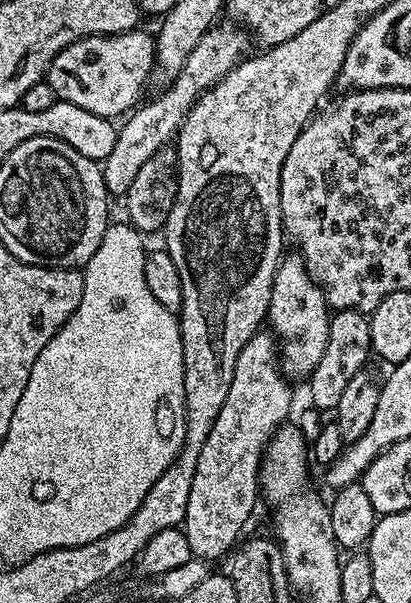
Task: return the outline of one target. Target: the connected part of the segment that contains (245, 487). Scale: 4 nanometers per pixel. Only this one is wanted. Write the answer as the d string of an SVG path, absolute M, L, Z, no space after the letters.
M260 329L250 338L248 345L240 349L240 357L236 357L236 373L232 373L228 397L220 408L220 417L216 417L216 425L212 425L212 433L208 433L208 441L204 441L204 449L200 449L200 457L196 461L196 477L192 481L192 493L188 496L186 519L181 526L193 558L225 560L243 538L242 530L245 529L254 506L260 503L262 456L266 453L271 437L289 420L286 419L290 415L289 386L291 384L280 366L279 344L269 330Z

